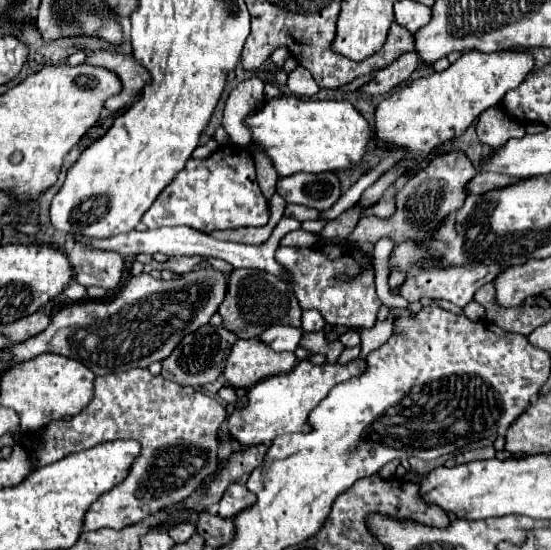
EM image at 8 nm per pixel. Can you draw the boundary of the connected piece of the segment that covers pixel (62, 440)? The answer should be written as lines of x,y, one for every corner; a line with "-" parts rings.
147,368
97,376
93,390
93,400
81,414
69,418
69,422
49,422
37,434
25,436
25,450
29,452
33,470
105,440
133,438
141,444
141,454
133,460
125,482
119,482
109,494
89,506
85,530
121,530
137,524
149,514
157,514
189,498
219,468
219,428
227,418
227,410
217,398
203,394
199,388
169,382
161,374
153,376

